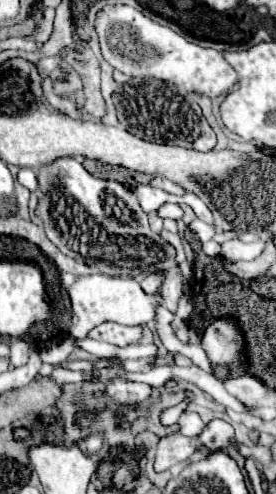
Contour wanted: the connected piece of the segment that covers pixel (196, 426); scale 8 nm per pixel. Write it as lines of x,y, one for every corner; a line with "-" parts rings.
183,412
178,423
179,423
179,431
181,434
188,437
197,437
197,435
201,434
205,425
201,420
199,414
198,419
190,419
190,415
188,412

